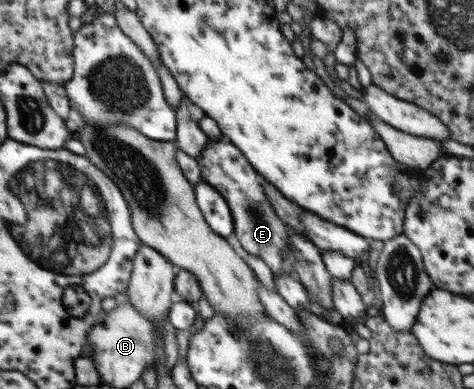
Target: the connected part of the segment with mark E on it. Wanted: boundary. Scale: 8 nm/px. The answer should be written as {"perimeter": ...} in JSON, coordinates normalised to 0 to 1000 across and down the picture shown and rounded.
{"perimeter":[[[473,350],[451,362],[441,355],[439,373],[420,398],[418,419],[430,465],[454,481],[481,519],[496,578],[489,604],[519,650],[551,661],[576,697],[578,710],[608,704],[627,717],[614,668],[605,586],[568,519],[557,483],[544,468],[546,447],[502,378]]]}

